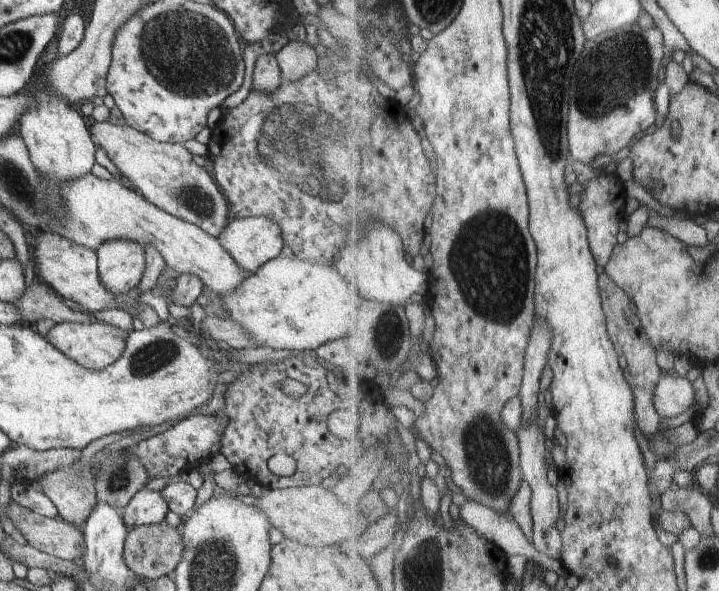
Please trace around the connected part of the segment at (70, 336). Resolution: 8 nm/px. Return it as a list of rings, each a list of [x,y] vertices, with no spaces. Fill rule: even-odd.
[[[103,321],[91,323],[59,323],[54,326],[46,337],[57,350],[86,369],[102,371],[110,364],[118,361],[126,349],[127,340],[121,335],[121,329]]]

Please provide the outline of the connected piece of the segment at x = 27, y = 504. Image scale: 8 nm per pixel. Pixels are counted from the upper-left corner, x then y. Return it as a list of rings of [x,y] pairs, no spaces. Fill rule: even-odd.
[[[33,483],[12,484],[10,497],[12,503],[16,502],[17,506],[28,508],[38,515],[49,518],[59,517],[54,504]]]

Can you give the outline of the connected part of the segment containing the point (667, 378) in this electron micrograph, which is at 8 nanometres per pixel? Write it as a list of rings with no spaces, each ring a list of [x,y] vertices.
[[[676,373],[664,374],[656,394],[657,410],[664,417],[674,417],[688,412],[696,402],[698,390],[690,378],[681,378]]]

